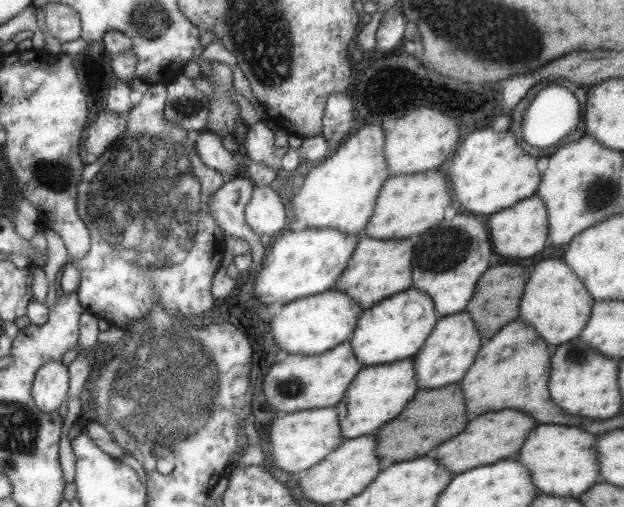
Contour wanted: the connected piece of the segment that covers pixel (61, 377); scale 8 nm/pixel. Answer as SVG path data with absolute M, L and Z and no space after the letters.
M61 361L44 363L35 374L31 394L41 412L59 410L67 399L69 390L69 367Z

